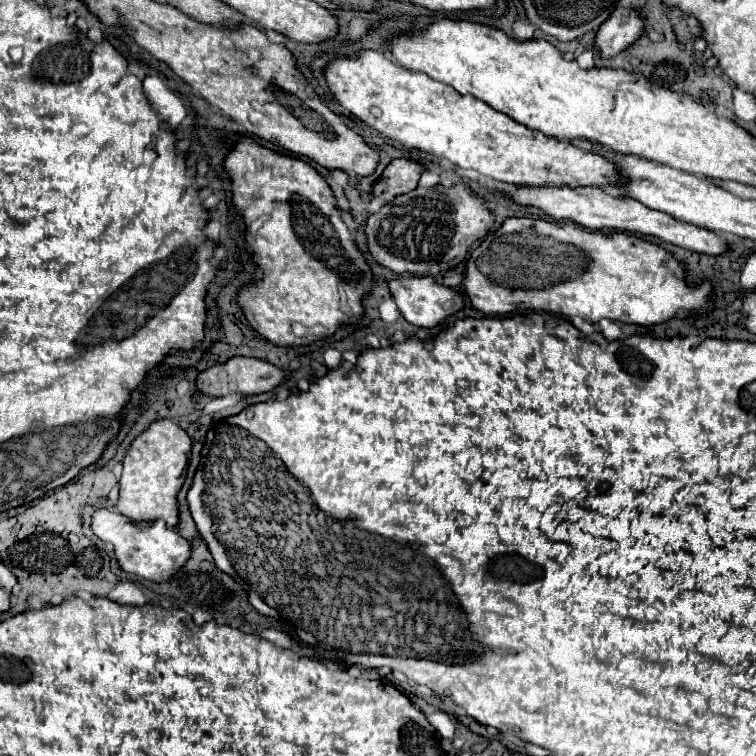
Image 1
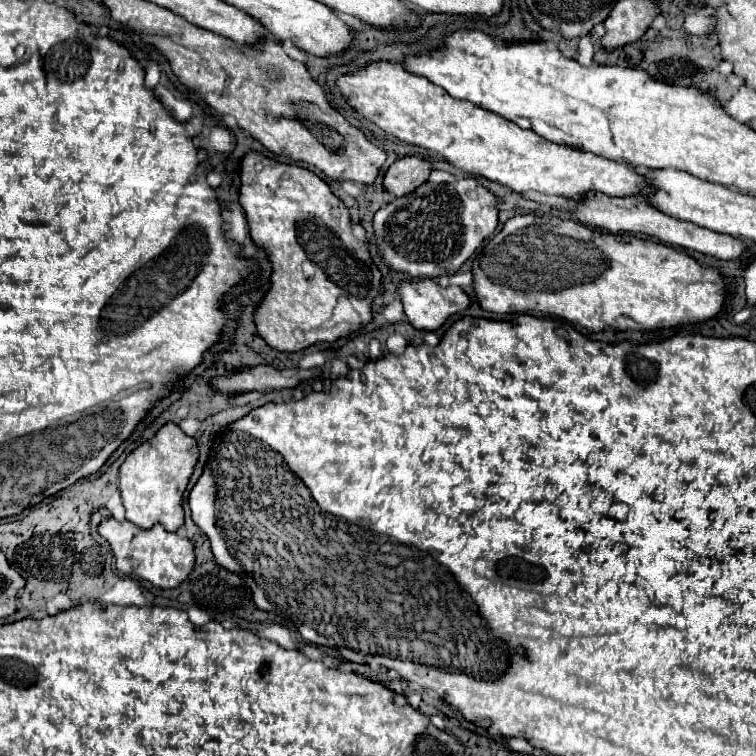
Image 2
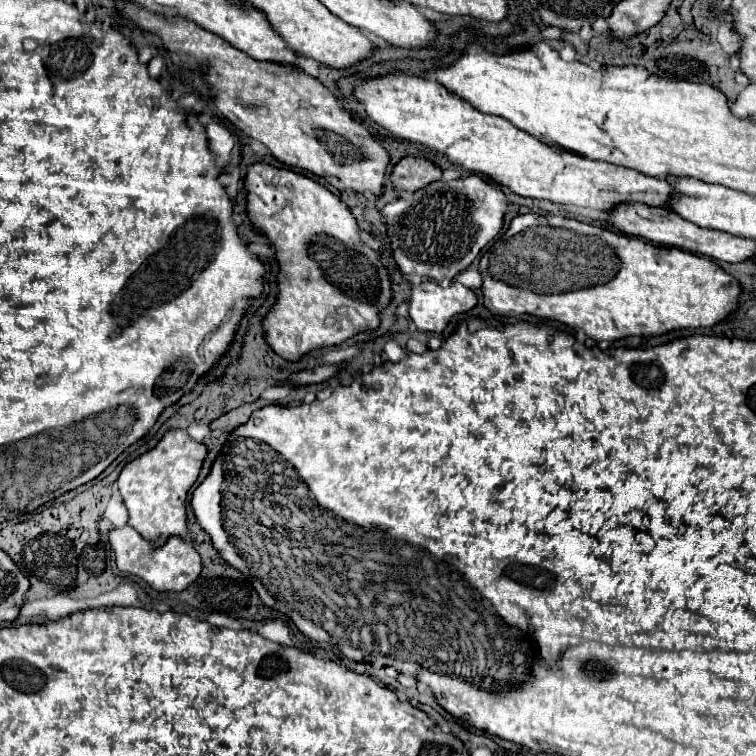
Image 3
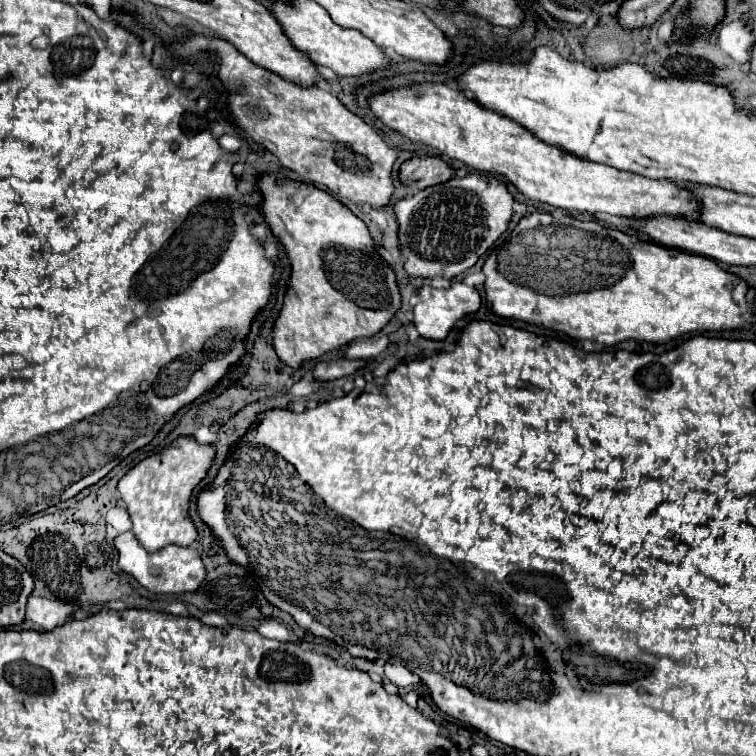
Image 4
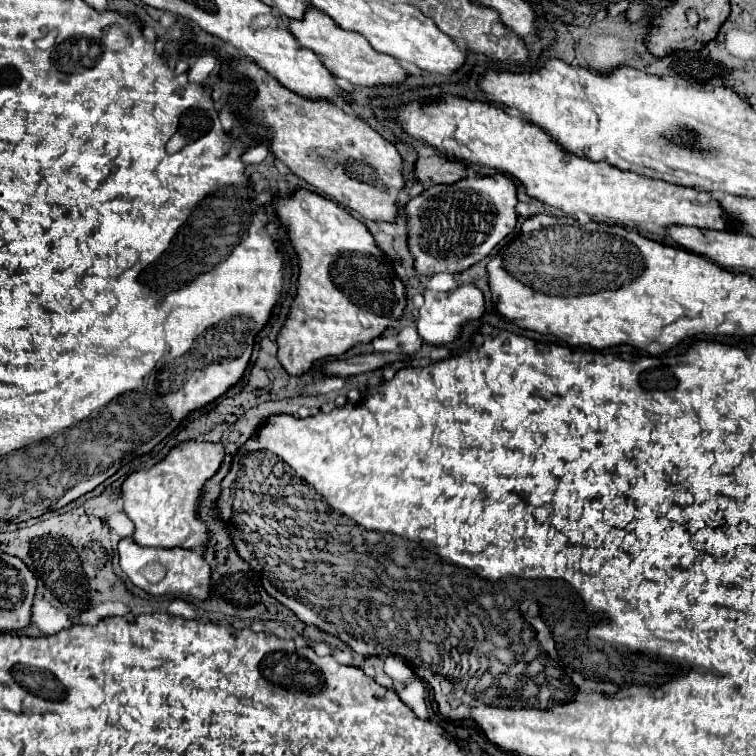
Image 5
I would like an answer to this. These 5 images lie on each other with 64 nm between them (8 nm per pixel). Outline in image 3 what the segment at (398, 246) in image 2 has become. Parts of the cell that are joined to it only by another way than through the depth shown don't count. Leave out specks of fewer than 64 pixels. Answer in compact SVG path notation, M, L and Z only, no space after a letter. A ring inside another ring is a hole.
M470 174L466 178L450 182L436 180L426 188L416 190L414 194L404 194L396 202L386 204L380 210L380 216L386 222L384 224L386 238L390 242L392 258L398 264L398 268L404 274L418 274L422 278L432 278L434 282L440 282L444 278L452 280L458 272L462 272L472 264L472 260L480 254L480 250L500 232L504 212L506 212L504 194L498 188L490 186L486 180L482 180L482 176Z

